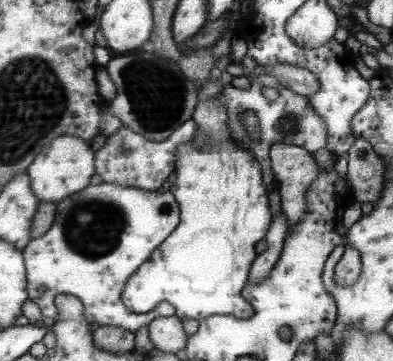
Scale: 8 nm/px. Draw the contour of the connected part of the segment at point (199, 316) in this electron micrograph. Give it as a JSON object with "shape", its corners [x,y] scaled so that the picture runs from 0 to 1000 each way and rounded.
{"shape":[[[537,269],[529,277],[509,280],[494,302],[489,332],[501,343],[501,360],[519,360],[534,377],[534,410],[501,416],[491,407],[489,393],[468,396],[448,407],[448,504],[435,512],[435,537],[445,543],[448,562],[455,565],[455,582],[463,587],[463,601],[455,607],[455,626],[407,684],[397,687],[377,723],[361,729],[351,748],[326,770],[323,798],[316,801],[313,837],[346,870],[372,870],[387,864],[412,834],[427,834],[438,848],[445,848],[445,875],[458,886],[494,884],[501,889],[522,886],[547,873],[585,873],[606,884],[639,881],[649,867],[649,850],[639,845],[618,823],[618,803],[636,776],[639,740],[646,734],[651,715],[651,670],[662,670],[674,659],[687,640],[692,593],[687,593],[687,560],[682,560],[682,532],[677,532],[677,510],[669,504],[669,468],[662,452],[651,446],[646,424],[631,421],[616,407],[606,407],[590,391],[585,357],[580,357],[580,307],[575,291],[560,280],[555,269]]]}

